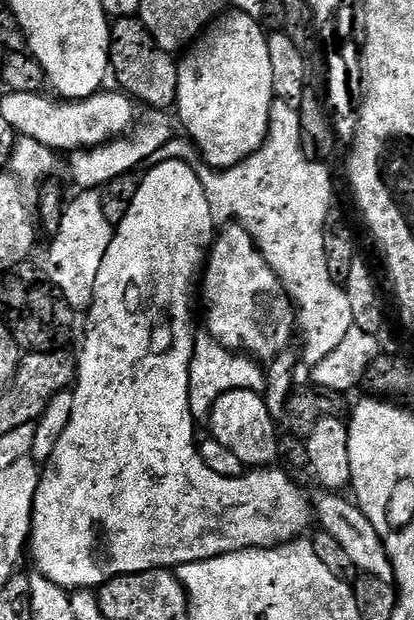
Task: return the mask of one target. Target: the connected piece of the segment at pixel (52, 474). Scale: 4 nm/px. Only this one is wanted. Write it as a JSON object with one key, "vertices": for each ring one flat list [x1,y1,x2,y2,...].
{"vertices":[[177,158,168,162,155,162,150,167,152,170,147,175,142,175,137,197,133,199,133,208,129,208,129,216,125,216,125,220,121,220,121,224,114,227,109,252,105,252,105,260,101,260,101,272,97,272,95,299,91,301,91,309,86,315,87,339,83,342,83,351,77,354,73,417,69,419,69,425,61,435,61,440,57,440,53,456,42,467,39,487,35,493,35,507,31,513,29,554,35,557,34,569,68,592,98,588,111,578,122,574,156,568,178,568,186,562,200,562,238,550,281,546,285,542,293,542,306,535,303,533,306,532,307,525,313,522,312,503,285,471,275,470,279,468,255,468,244,473,242,478,226,478,217,476,217,472,213,472,213,468,209,468,199,455,197,437,195,438,197,419,192,414,189,404,189,372,197,337,191,305,194,302,196,305,197,302,197,276,204,273,207,255,217,233,217,223,211,214,207,193,203,181,199,178,199,170,191,167,191,164,190,161]]}

